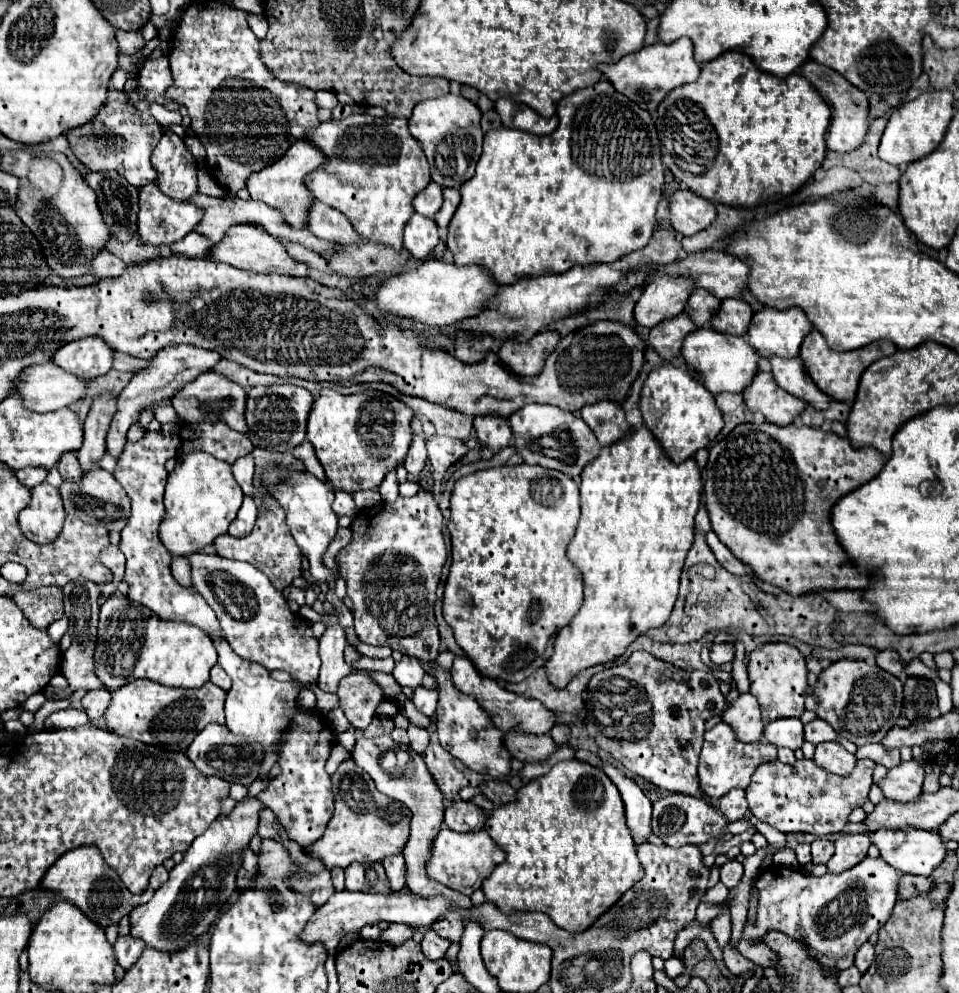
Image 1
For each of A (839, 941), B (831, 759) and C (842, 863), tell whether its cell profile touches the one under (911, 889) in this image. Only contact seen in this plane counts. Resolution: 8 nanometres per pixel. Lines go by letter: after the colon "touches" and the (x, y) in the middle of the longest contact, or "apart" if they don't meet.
A: touches (898, 885)
B: apart
C: apart

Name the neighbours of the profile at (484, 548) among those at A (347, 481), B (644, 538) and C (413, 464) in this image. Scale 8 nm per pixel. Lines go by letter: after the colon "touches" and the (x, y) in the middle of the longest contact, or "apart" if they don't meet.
A: apart
B: touches (574, 562)
C: apart

